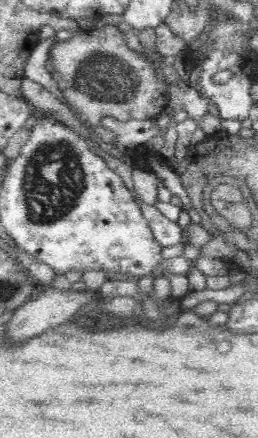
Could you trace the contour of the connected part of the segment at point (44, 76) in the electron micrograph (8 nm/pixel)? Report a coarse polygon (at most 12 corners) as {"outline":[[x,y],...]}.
{"outline":[[55,36],[40,41],[27,56],[26,79],[39,82],[65,103],[46,69]]}

